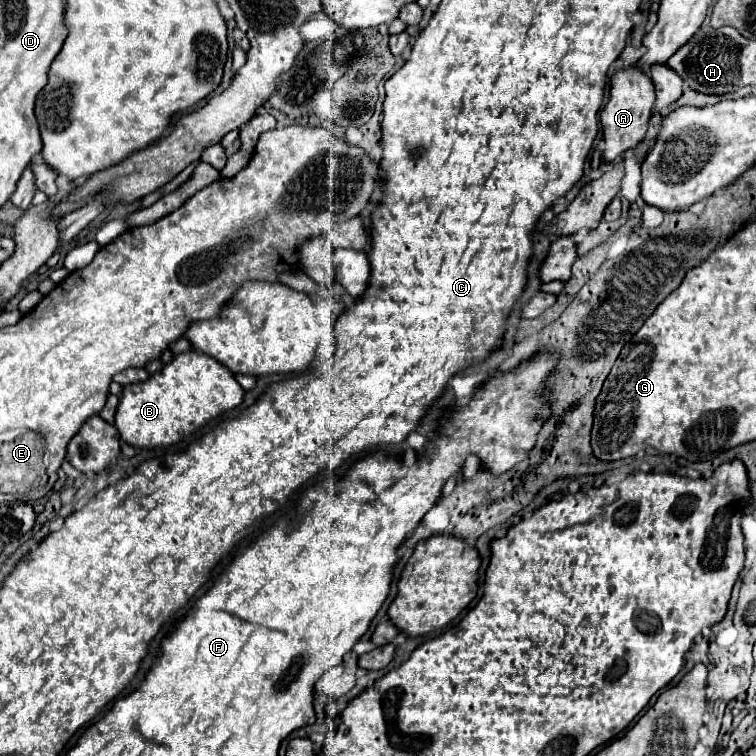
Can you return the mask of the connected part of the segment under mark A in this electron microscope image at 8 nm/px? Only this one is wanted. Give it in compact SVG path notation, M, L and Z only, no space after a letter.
M627 67L623 71L617 71L611 81L611 93L609 103L601 111L601 125L603 125L603 163L613 163L619 155L623 155L629 149L635 149L637 143L645 137L647 123L653 109L653 83L649 75L639 67Z

